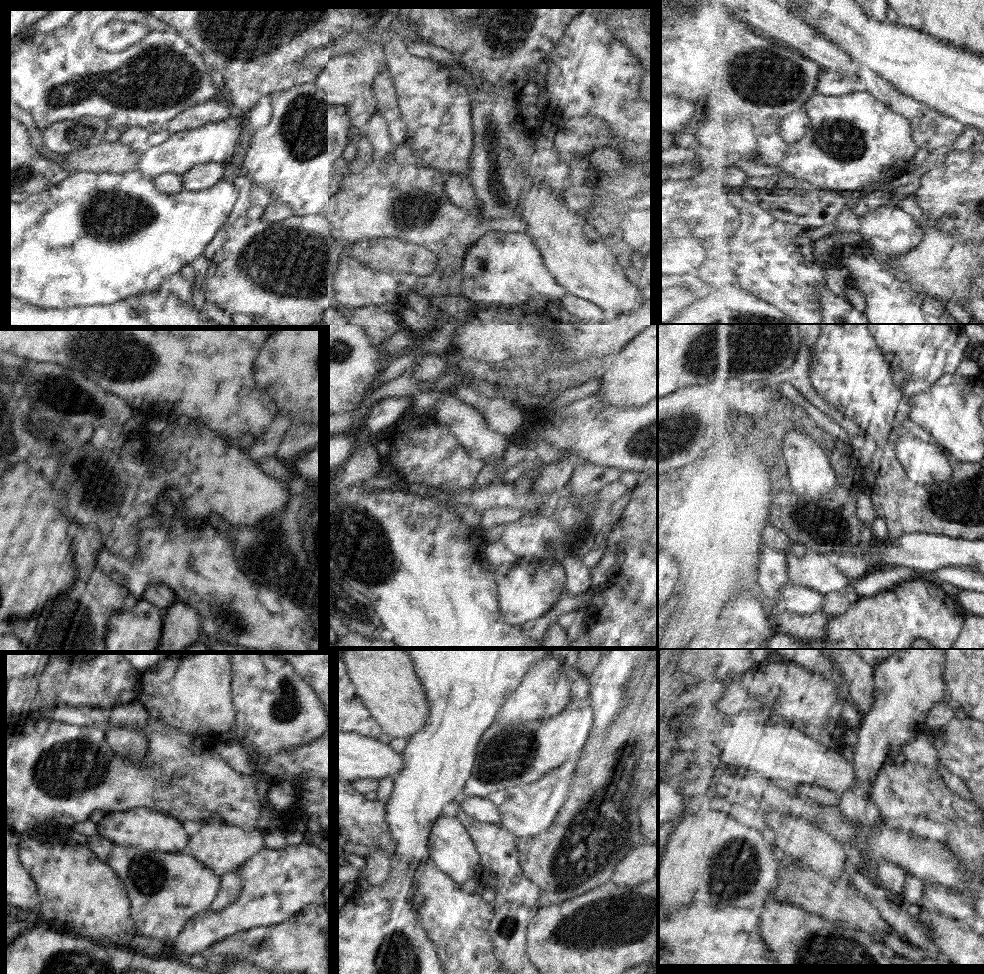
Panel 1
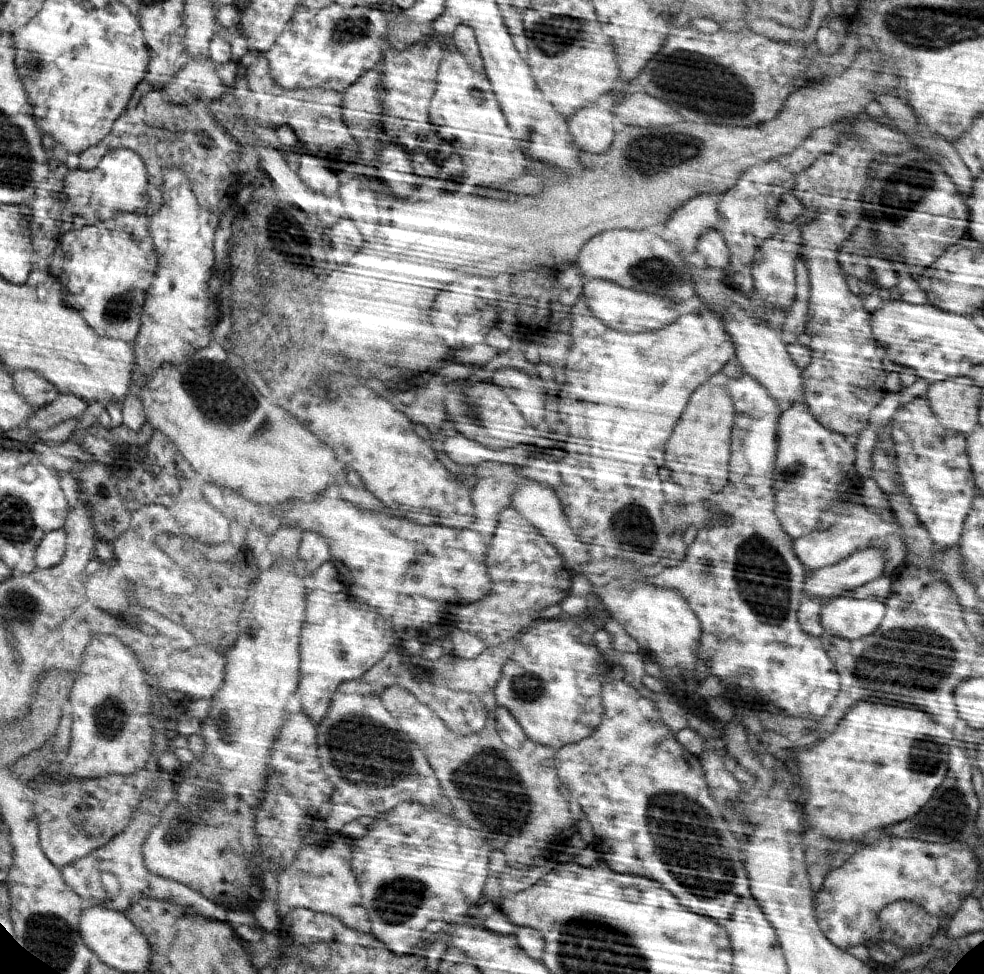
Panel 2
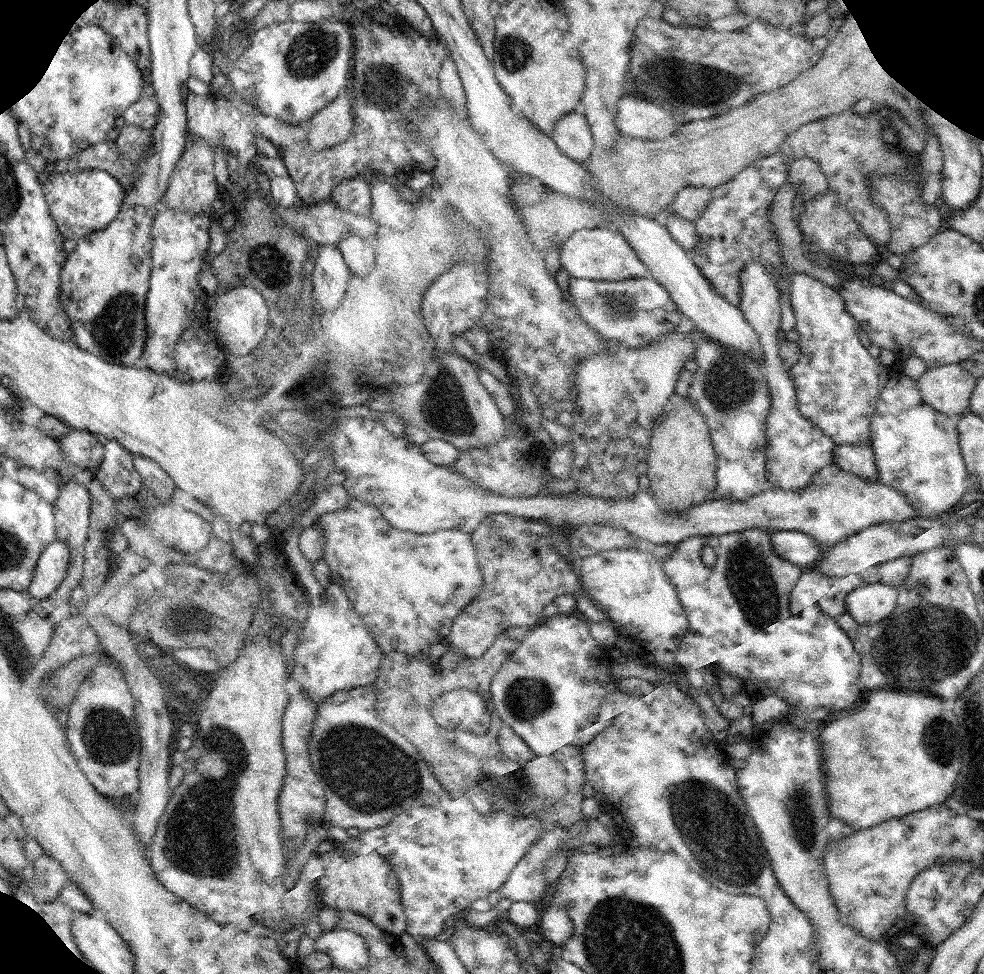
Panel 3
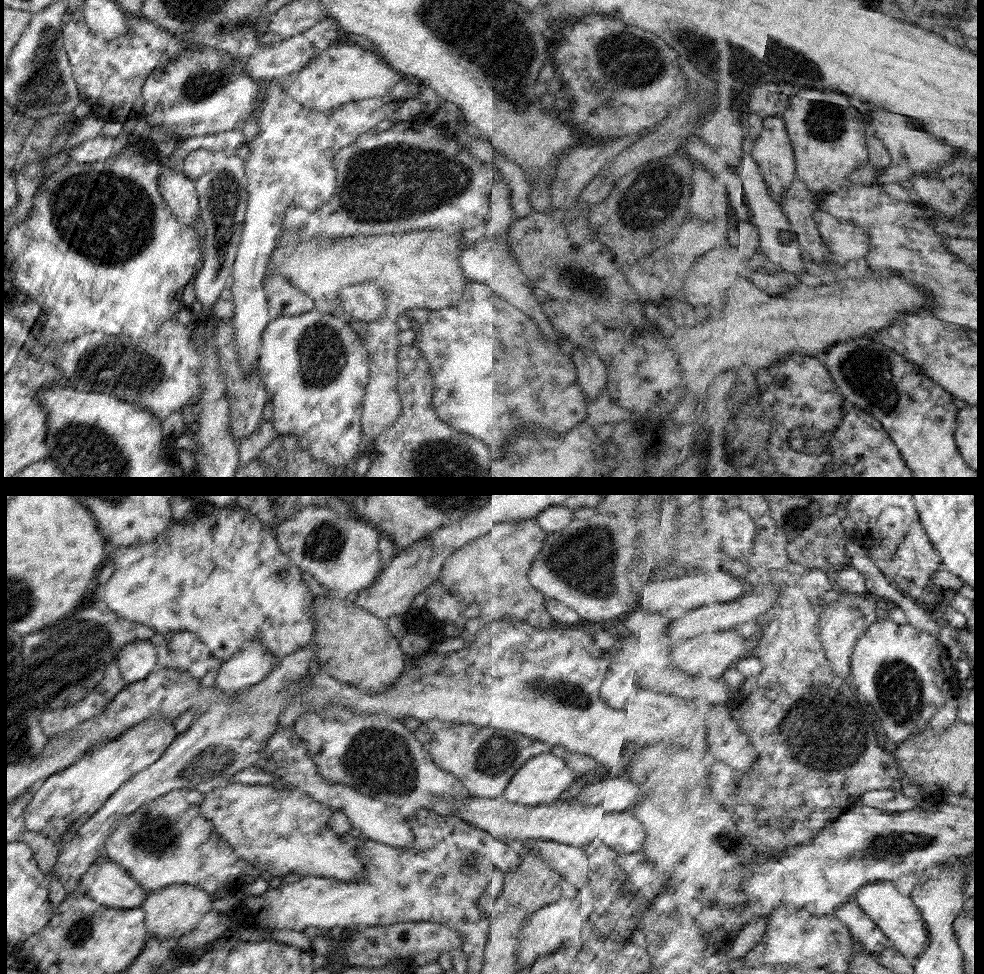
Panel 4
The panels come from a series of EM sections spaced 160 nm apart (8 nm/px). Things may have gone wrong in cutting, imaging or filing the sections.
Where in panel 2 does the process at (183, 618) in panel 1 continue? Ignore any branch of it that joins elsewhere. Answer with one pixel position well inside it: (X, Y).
(857, 570)

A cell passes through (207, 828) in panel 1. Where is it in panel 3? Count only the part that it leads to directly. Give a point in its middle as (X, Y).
(949, 389)

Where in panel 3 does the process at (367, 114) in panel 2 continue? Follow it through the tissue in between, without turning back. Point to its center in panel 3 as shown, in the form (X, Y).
(330, 125)

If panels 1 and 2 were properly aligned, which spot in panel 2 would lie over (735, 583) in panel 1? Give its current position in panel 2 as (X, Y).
(386, 242)

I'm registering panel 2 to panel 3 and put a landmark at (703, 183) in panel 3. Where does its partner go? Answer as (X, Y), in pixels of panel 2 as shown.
(726, 183)

